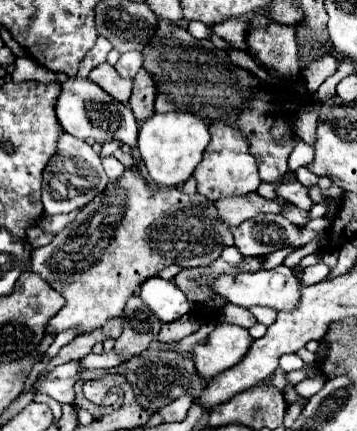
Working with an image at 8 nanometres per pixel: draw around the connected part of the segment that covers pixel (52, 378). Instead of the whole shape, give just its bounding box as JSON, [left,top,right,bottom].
[34,362,80,404]

